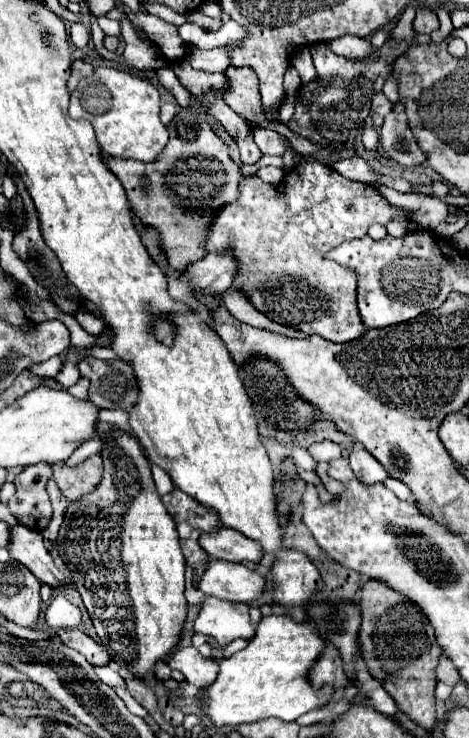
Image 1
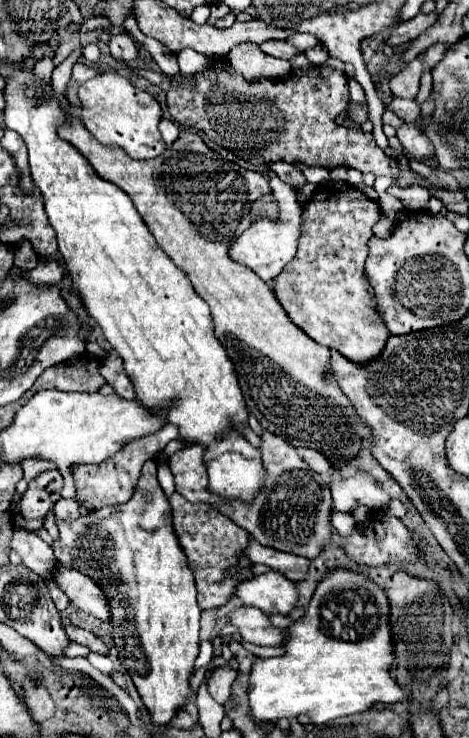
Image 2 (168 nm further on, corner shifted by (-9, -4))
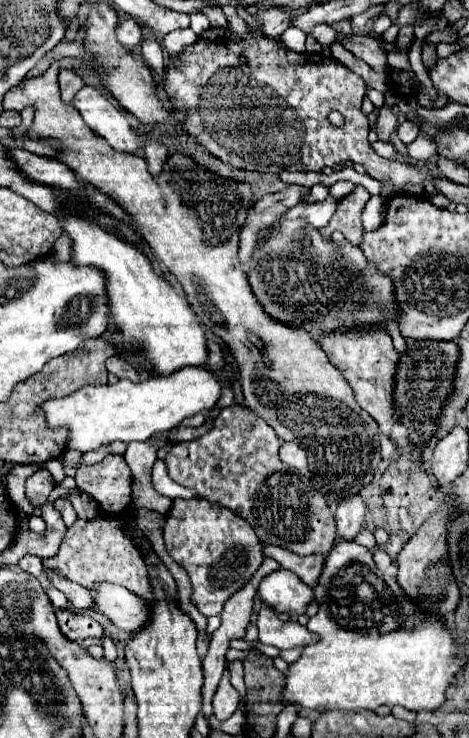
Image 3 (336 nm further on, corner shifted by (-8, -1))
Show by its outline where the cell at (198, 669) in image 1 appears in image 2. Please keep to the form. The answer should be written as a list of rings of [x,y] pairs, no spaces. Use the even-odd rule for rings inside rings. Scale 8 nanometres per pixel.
[[[229,665],[219,667],[217,671],[209,673],[209,693],[215,701],[219,701],[219,705],[225,705],[229,701],[231,685],[235,677],[237,677],[237,671],[233,671]]]

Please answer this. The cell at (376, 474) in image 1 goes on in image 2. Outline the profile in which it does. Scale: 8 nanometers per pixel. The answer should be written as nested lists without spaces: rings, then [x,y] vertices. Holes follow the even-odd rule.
[[[333,471],[331,493],[333,509],[343,513],[353,513],[359,505],[379,509],[389,503],[389,495],[379,487],[379,483],[369,473],[357,473],[355,477],[343,479],[339,471]]]

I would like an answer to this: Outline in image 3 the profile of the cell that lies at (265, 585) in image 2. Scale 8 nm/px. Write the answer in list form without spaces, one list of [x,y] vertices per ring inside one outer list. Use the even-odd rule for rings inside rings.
[[[276,570],[268,574],[260,586],[258,596],[276,612],[286,614],[304,614],[306,606],[312,602],[314,594],[308,584],[304,584],[296,574],[290,570]]]

